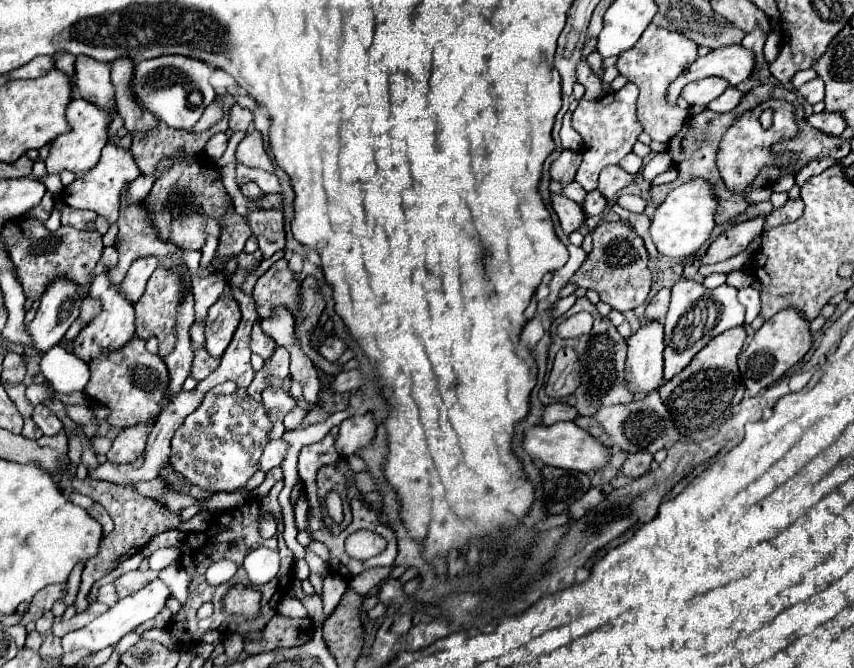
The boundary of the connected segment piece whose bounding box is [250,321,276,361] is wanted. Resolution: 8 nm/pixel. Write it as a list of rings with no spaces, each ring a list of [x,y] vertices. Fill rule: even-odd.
[[[260,321],[254,323],[250,337],[252,337],[252,339],[250,339],[250,349],[252,349],[252,353],[258,353],[264,361],[268,361],[268,359],[272,357],[274,349],[276,349],[276,343],[274,343],[272,337],[268,337],[268,335],[260,329]]]

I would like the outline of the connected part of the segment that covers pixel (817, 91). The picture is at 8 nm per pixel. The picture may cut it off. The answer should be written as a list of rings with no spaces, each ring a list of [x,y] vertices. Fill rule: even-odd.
[[[816,77],[816,79],[808,81],[808,83],[804,83],[804,85],[798,89],[798,93],[800,93],[810,105],[814,105],[814,103],[818,103],[818,101],[824,99],[824,81],[822,81],[820,77]]]

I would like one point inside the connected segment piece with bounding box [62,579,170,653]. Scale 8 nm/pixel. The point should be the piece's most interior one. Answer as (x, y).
(108, 629)

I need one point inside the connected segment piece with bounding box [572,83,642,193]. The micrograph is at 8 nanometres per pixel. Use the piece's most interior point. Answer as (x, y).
(609, 128)

